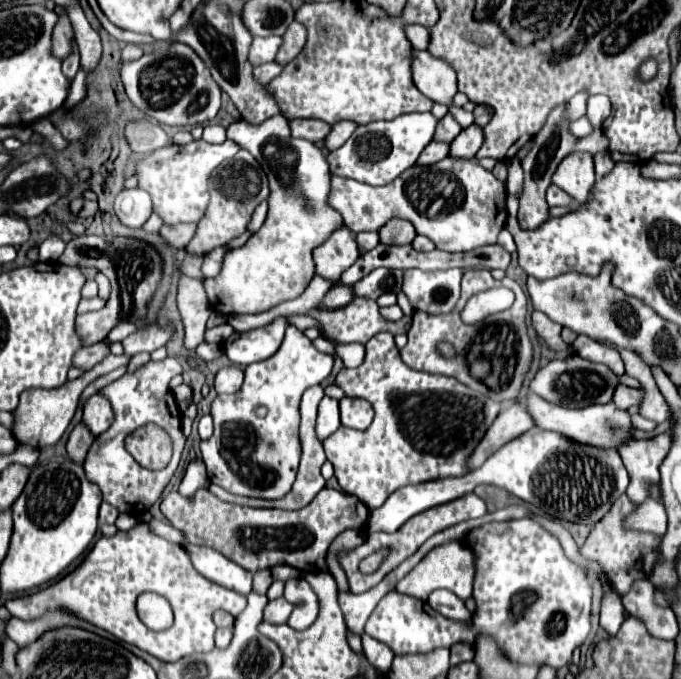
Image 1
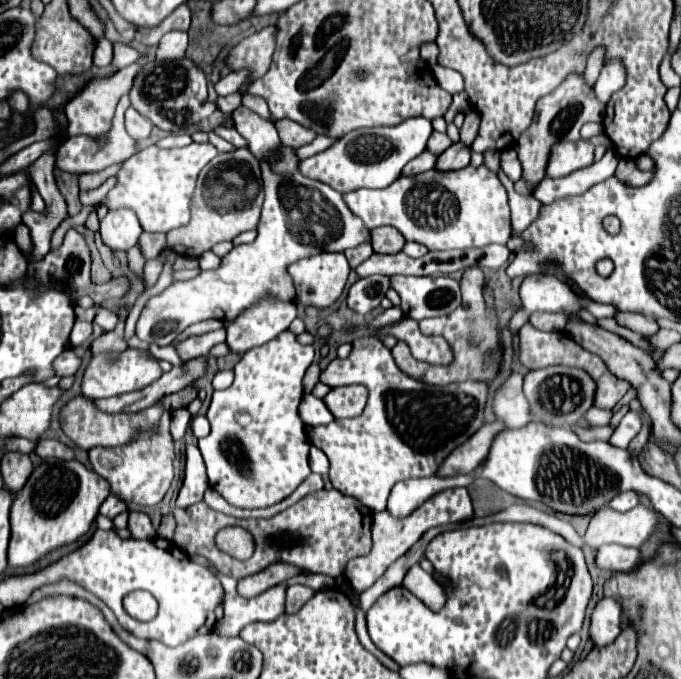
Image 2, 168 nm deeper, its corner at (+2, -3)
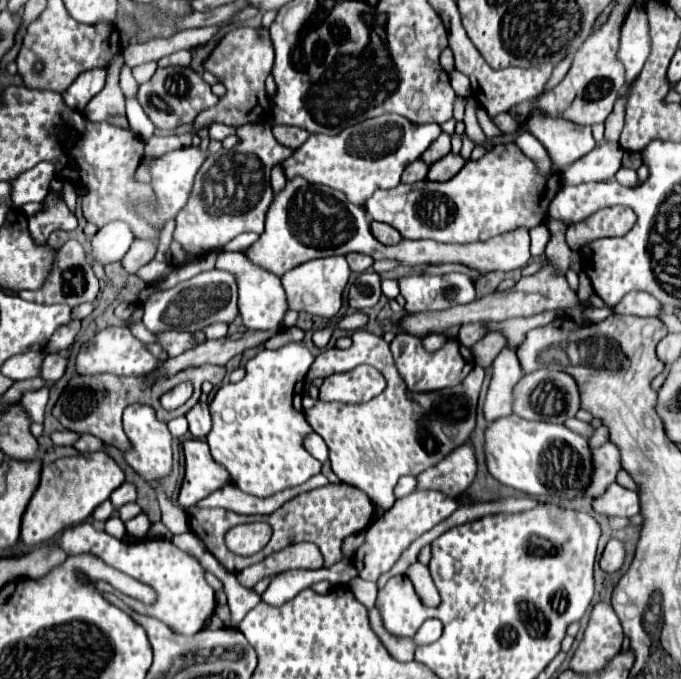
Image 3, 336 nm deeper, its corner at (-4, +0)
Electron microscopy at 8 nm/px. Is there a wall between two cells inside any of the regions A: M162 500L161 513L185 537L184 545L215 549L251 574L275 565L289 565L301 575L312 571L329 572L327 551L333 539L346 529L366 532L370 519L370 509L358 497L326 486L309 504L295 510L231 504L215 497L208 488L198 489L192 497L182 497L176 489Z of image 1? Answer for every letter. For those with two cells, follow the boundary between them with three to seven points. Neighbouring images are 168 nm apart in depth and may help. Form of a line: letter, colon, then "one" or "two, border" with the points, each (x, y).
A: one

